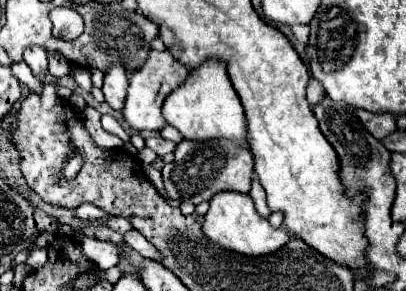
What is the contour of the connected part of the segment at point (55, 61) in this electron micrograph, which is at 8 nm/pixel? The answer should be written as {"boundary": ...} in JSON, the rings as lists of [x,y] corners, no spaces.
{"boundary":[[[48,53],[48,71],[54,77],[64,77],[70,73],[70,65],[66,63],[66,59],[62,55],[52,55]]]}

